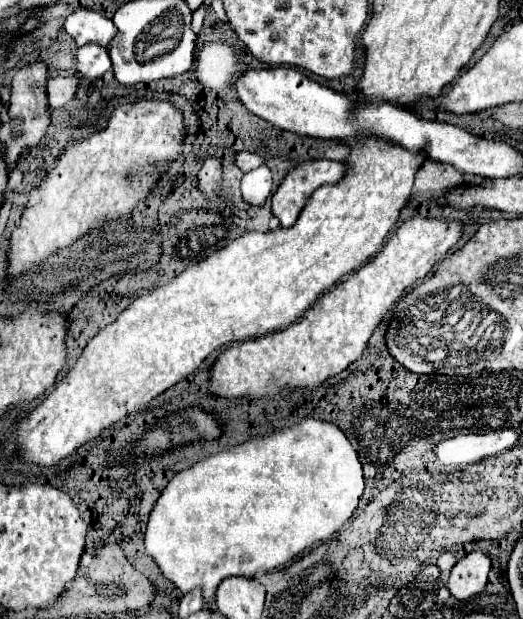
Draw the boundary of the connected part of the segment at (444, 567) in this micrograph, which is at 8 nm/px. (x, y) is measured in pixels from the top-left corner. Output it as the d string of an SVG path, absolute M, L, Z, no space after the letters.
M443 552L439 558L437 558L437 566L439 566L439 570L441 570L441 576L443 576L443 580L449 576L449 572L451 572L451 568L457 564L457 558L453 556L453 552Z

